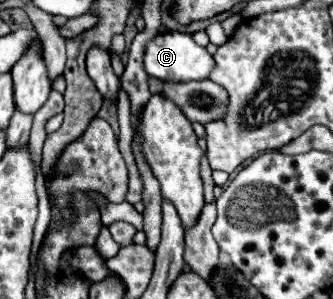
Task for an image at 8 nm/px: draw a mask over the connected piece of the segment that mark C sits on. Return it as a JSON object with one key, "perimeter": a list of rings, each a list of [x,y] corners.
{"perimeter":[[[170,31],[170,33],[160,33],[152,41],[148,41],[144,49],[144,71],[150,77],[162,79],[162,81],[192,81],[192,79],[206,79],[210,71],[214,69],[214,59],[212,55],[194,43],[194,39],[186,33]]]}

